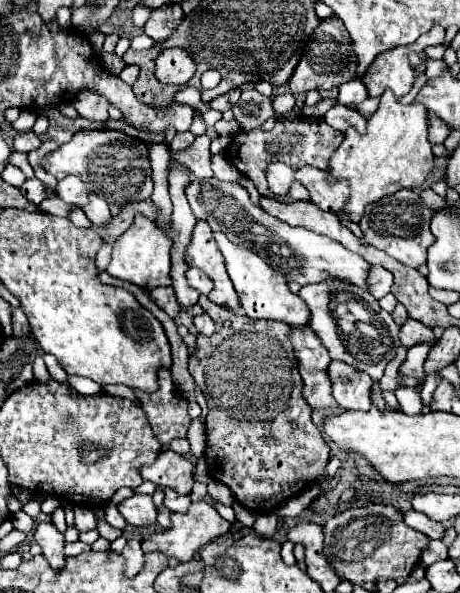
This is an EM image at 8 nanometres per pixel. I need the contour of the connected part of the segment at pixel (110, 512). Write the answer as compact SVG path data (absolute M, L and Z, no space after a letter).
M109 502L107 506L105 506L105 520L111 524L111 526L115 526L115 528L119 528L119 530L125 530L125 518L119 514L119 510L117 510L117 504L113 504L113 502Z

